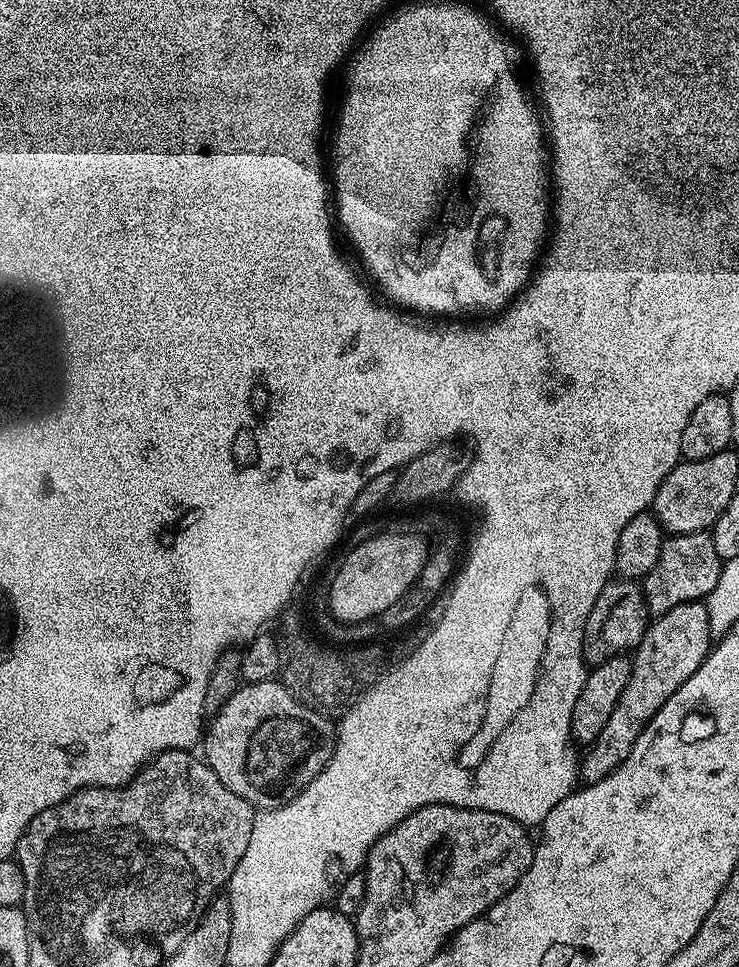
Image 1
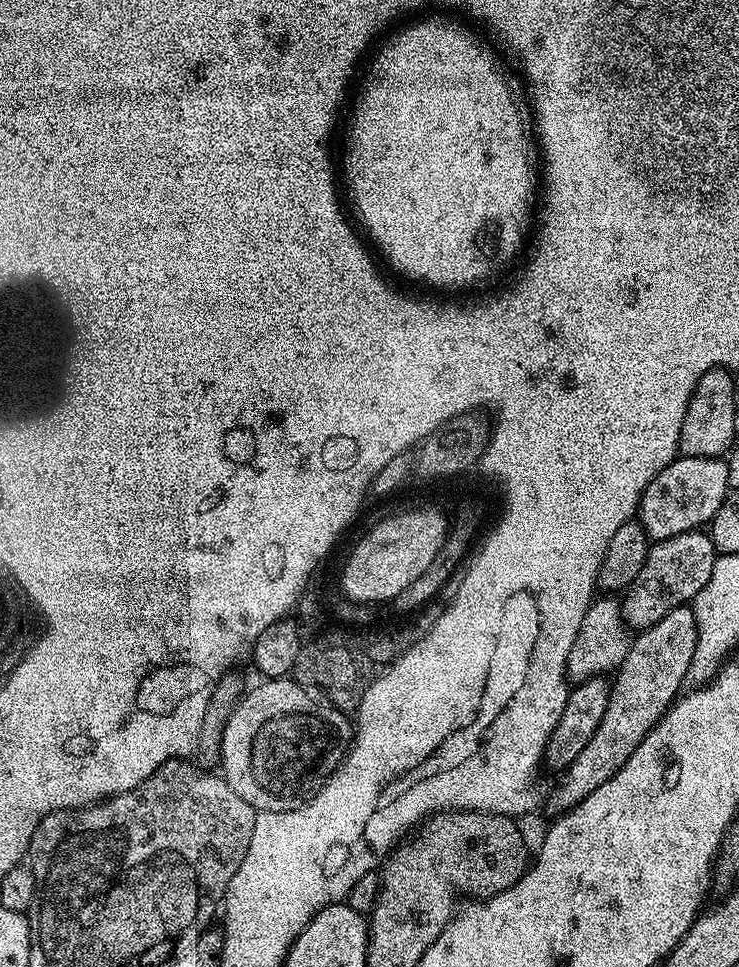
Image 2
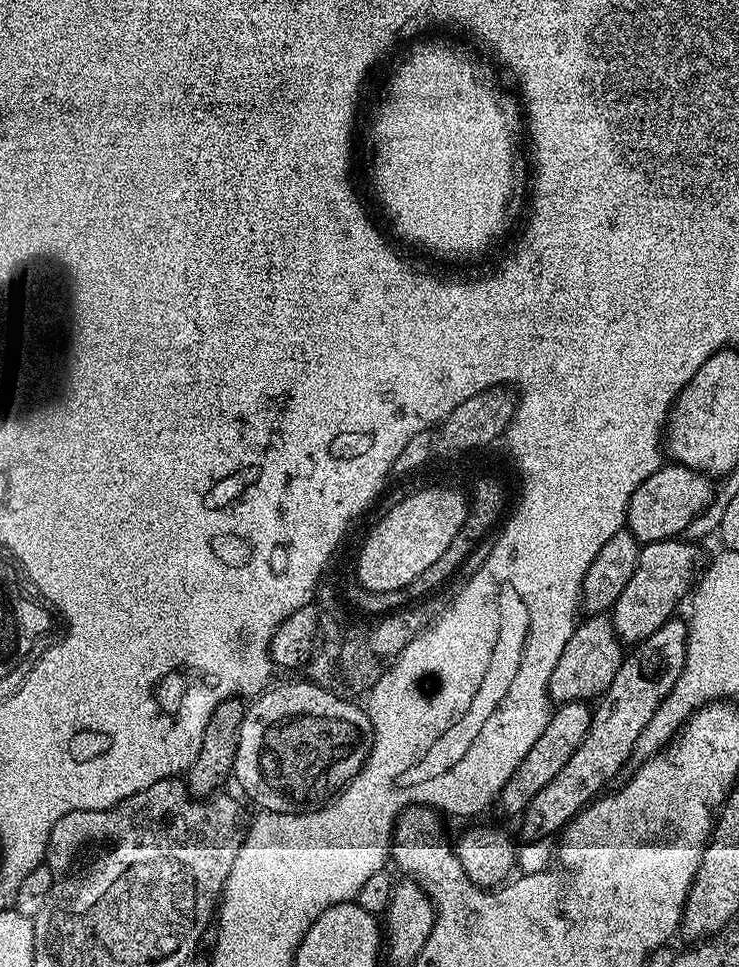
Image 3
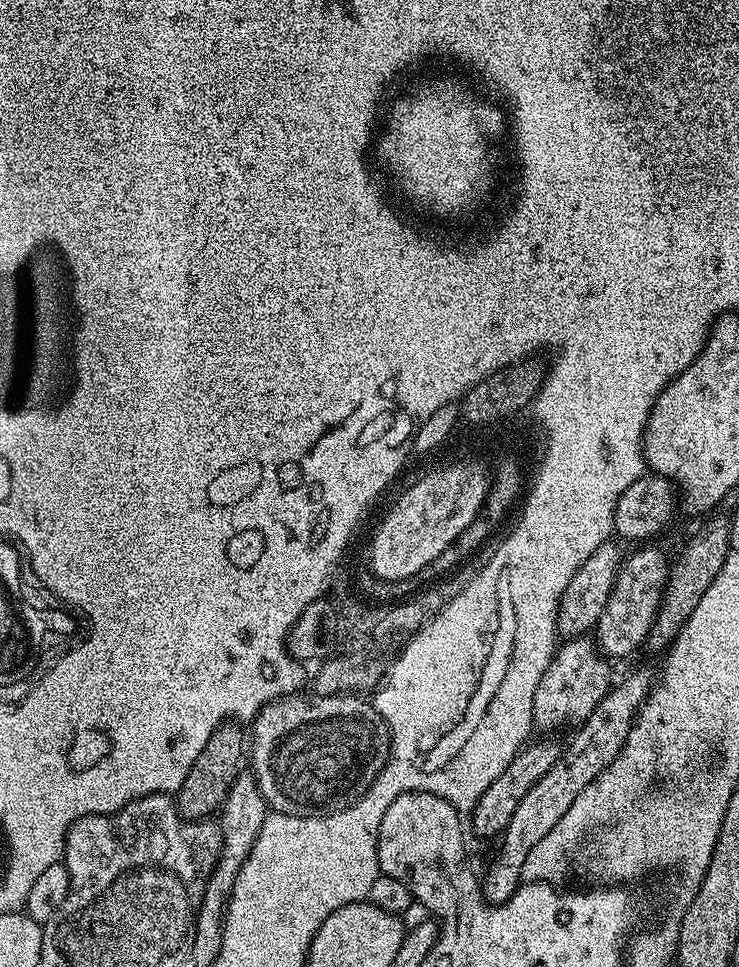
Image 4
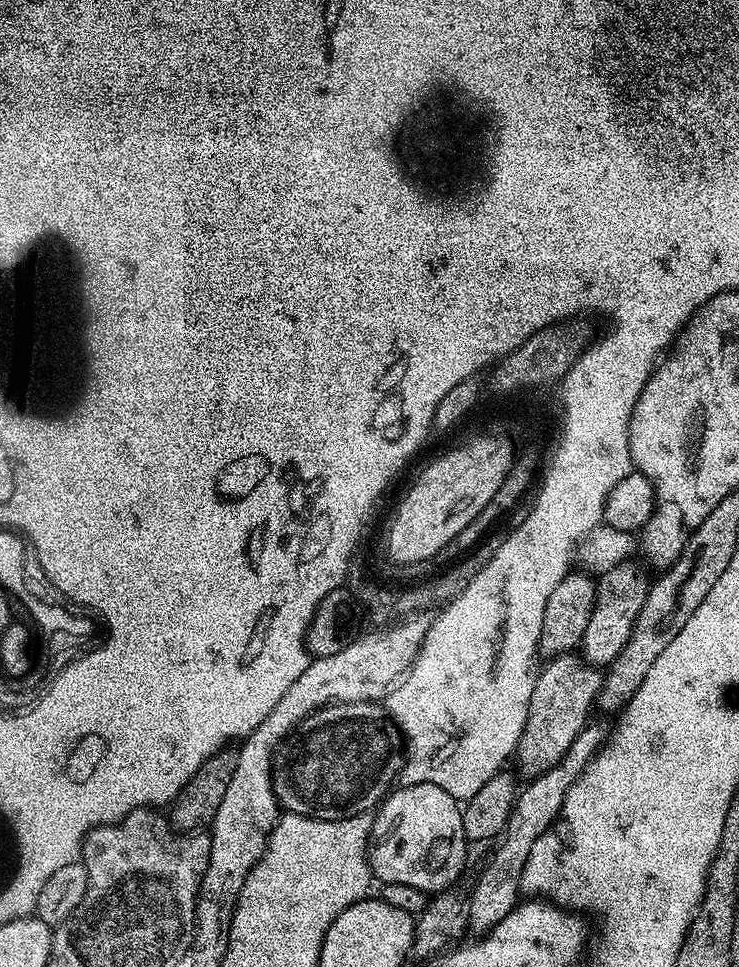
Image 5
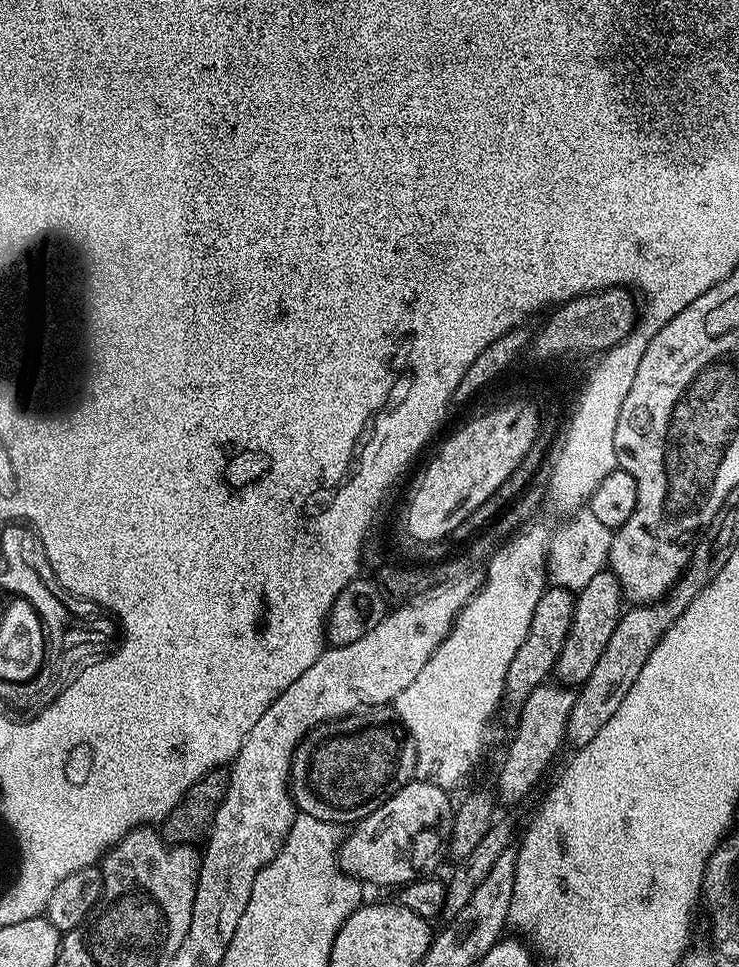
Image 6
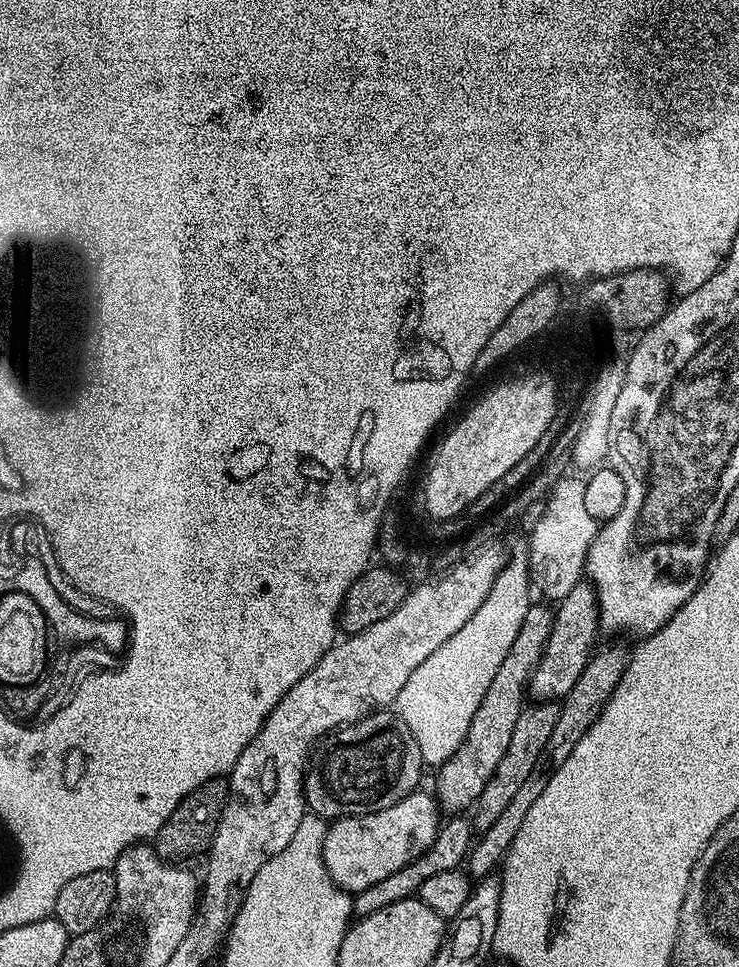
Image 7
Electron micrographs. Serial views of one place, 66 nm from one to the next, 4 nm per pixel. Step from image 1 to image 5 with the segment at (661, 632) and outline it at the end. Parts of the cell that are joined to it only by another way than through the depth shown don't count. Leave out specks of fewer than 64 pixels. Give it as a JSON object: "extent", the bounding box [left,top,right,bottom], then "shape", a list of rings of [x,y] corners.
{"extent":[466,722,610,934],"shape":[[[589,722],[583,730],[570,742],[570,750],[566,750],[559,762],[546,774],[533,776],[527,781],[528,784],[519,789],[516,801],[512,807],[510,818],[506,822],[504,831],[495,845],[496,853],[484,864],[472,893],[466,896],[466,920],[472,923],[476,934],[483,934],[489,928],[498,926],[506,914],[510,914],[518,901],[521,899],[520,883],[522,882],[522,870],[526,870],[526,858],[530,858],[530,846],[542,836],[560,815],[560,807],[570,790],[570,786],[586,770],[586,766],[596,753],[604,747],[610,735],[609,729],[600,724]]]}

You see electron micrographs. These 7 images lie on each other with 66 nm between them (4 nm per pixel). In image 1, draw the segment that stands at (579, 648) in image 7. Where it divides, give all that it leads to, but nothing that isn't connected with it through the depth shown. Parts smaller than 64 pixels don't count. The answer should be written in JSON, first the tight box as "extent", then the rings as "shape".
{"extent":[642,532,721,617],"shape":[[[708,532],[669,535],[662,546],[658,562],[654,562],[654,570],[650,570],[650,574],[642,581],[647,611],[657,617],[666,614],[666,610],[674,610],[674,606],[682,606],[682,602],[703,601],[710,590],[718,586],[721,567],[718,550],[714,550],[714,542]]]}

